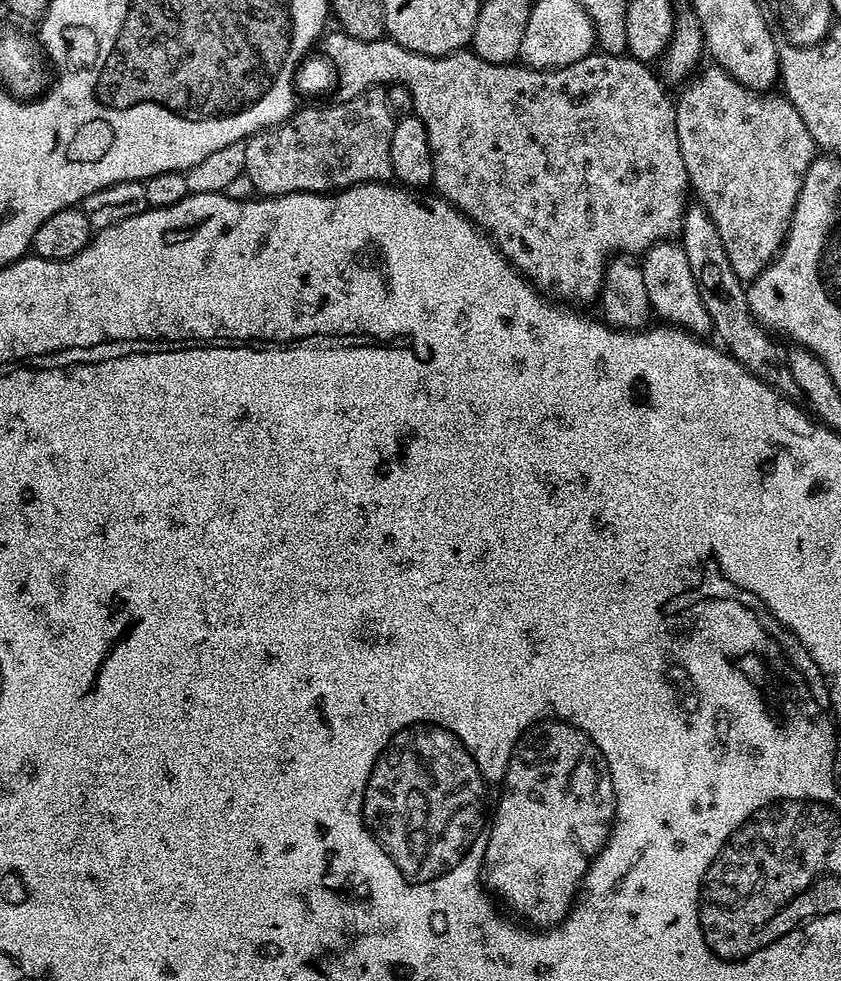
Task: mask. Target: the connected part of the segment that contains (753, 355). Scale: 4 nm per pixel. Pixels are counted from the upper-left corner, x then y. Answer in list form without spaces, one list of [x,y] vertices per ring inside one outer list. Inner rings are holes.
[[[692,204],[685,209],[680,245],[688,258],[690,270],[711,317],[713,331],[715,335],[718,334],[721,340],[719,343],[725,351],[739,364],[750,369],[760,380],[767,381],[781,395],[789,398],[797,397],[799,395],[797,383],[794,382],[787,363],[784,363],[781,357],[779,360],[767,329],[757,323],[752,316],[749,303],[746,302],[745,283],[732,270],[715,224],[701,205]]]

